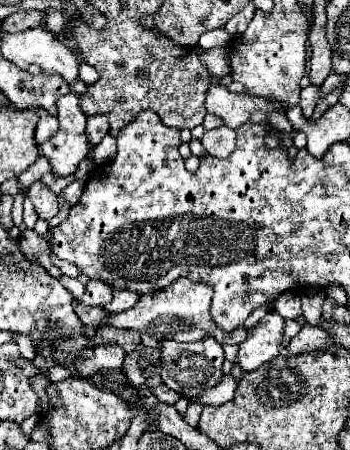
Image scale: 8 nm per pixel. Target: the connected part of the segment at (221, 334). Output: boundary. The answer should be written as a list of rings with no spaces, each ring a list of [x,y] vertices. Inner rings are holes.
[[[179,279],[155,295],[141,297],[139,305],[135,305],[135,309],[127,309],[125,313],[115,313],[115,315],[111,313],[109,321],[105,321],[103,325],[113,325],[117,329],[135,329],[135,331],[139,331],[143,345],[145,345],[145,333],[155,341],[161,341],[161,339],[203,341],[207,337],[213,337],[219,343],[239,345],[247,337],[247,329],[237,327],[233,331],[223,331],[219,325],[215,325],[211,311],[209,311],[211,309],[211,297],[213,297],[211,285],[191,283],[189,279]]]

